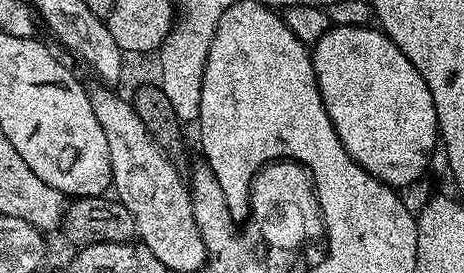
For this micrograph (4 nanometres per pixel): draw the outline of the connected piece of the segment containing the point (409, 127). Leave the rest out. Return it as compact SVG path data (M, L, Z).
M373 25L330 26L319 42L312 44L311 54L327 117L331 117L331 125L335 125L339 141L343 141L343 149L347 149L350 157L363 169L367 169L367 173L388 187L402 189L408 183L415 182L424 173L433 146L439 143L435 101L431 101L431 89L427 89L427 81L423 81L419 69L415 69L415 65L403 57L395 41L391 41L384 31Z

